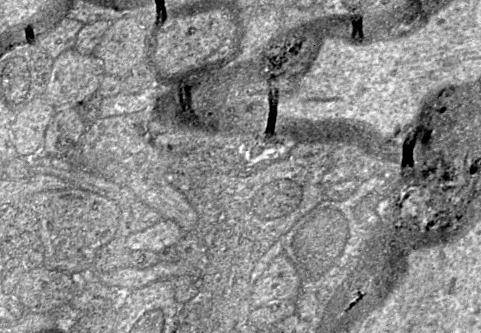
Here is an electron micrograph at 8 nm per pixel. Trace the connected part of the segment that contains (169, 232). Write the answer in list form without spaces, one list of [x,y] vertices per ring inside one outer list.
[[[162,218],[147,229],[125,237],[125,245],[131,251],[148,250],[158,253],[166,247],[175,246],[183,235],[182,228],[175,221]]]

